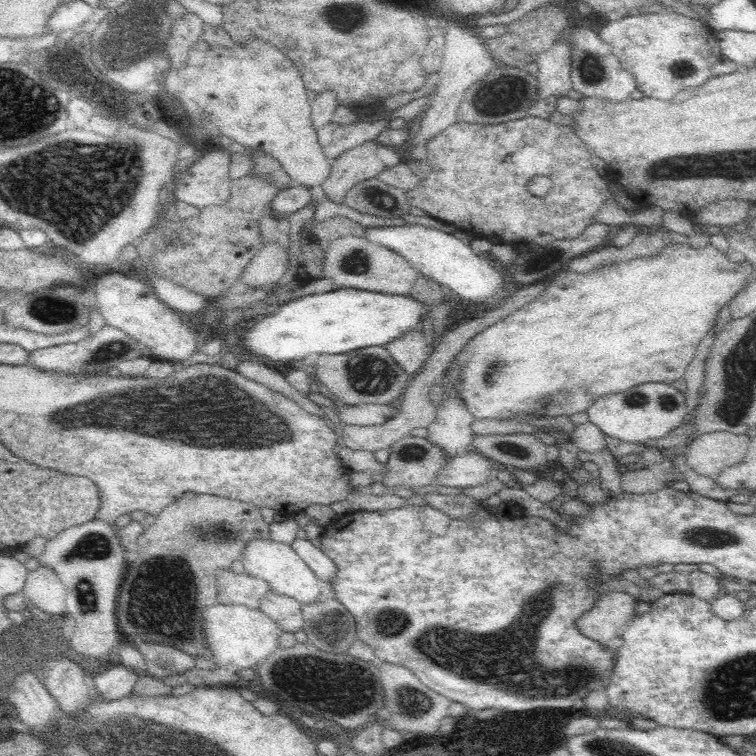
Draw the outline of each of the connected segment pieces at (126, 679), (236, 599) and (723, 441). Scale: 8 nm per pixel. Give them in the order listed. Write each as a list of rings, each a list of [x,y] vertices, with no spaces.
[[[116,666],[106,670],[104,674],[94,676],[94,688],[103,700],[120,700],[131,694],[133,686],[140,676],[134,670],[126,670],[124,666]]]
[[[218,570],[218,602],[220,604],[244,604],[248,608],[259,608],[260,598],[271,590],[261,578],[252,578],[246,573],[236,574],[232,570]]]
[[[728,431],[707,432],[694,437],[683,450],[688,466],[714,478],[722,470],[746,458],[750,437]]]

